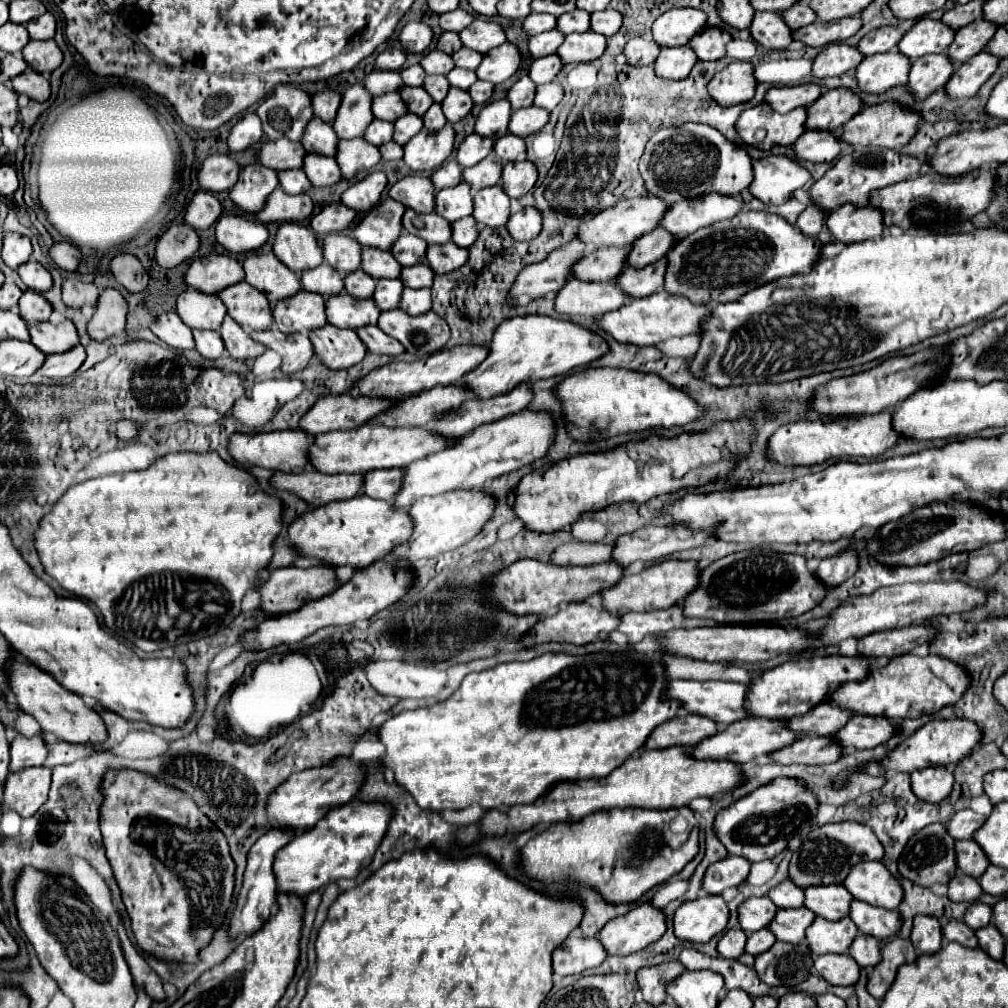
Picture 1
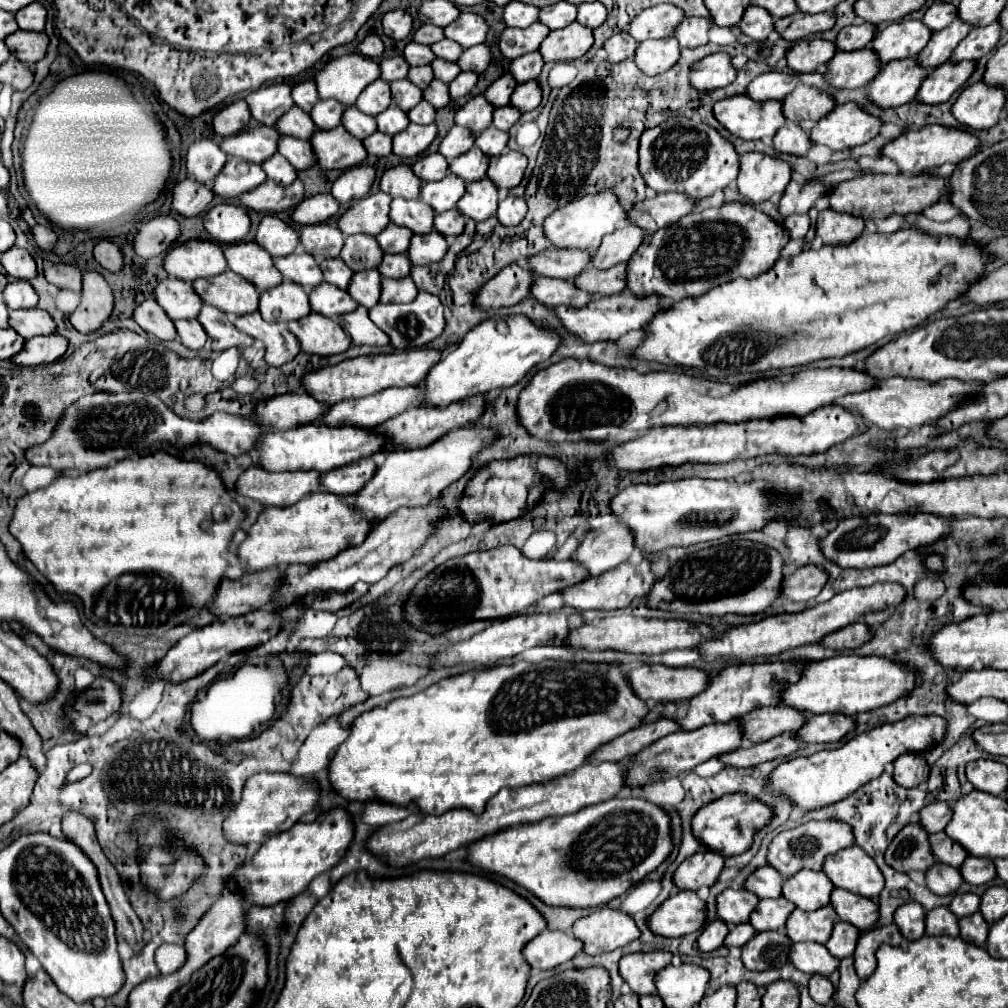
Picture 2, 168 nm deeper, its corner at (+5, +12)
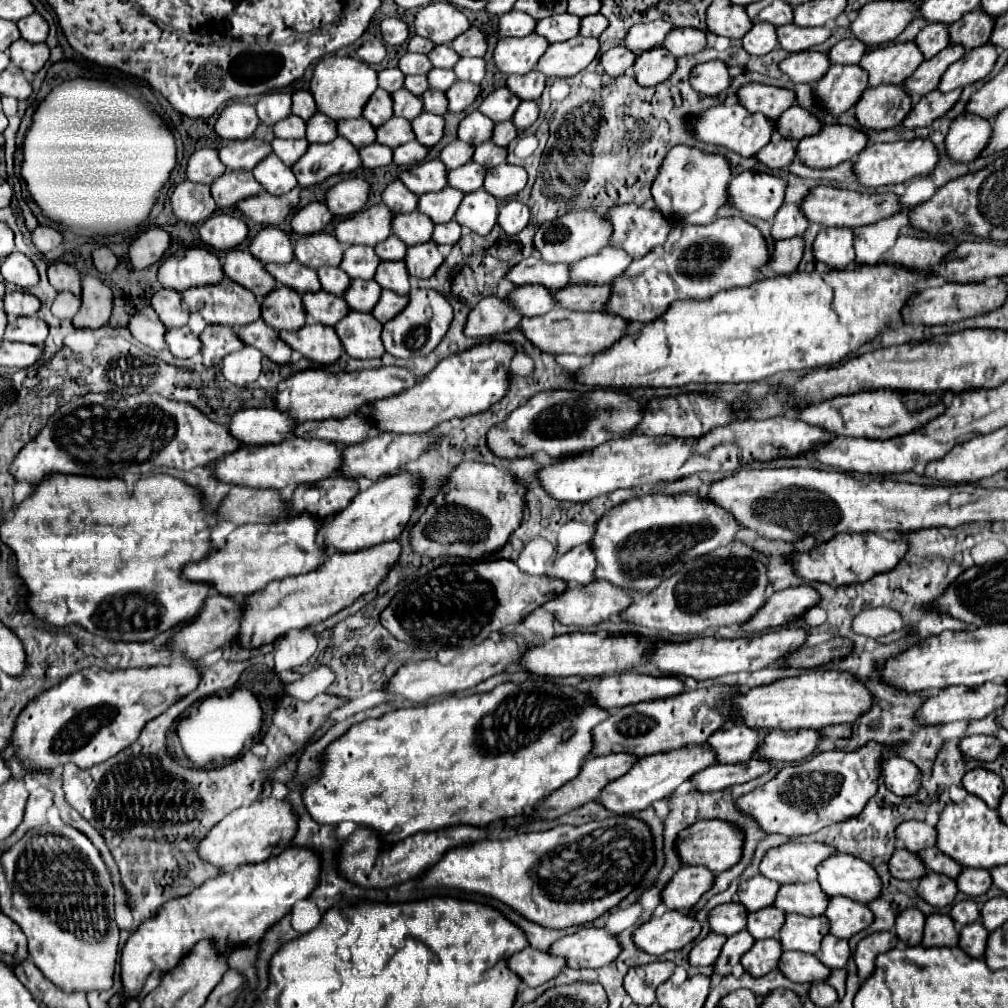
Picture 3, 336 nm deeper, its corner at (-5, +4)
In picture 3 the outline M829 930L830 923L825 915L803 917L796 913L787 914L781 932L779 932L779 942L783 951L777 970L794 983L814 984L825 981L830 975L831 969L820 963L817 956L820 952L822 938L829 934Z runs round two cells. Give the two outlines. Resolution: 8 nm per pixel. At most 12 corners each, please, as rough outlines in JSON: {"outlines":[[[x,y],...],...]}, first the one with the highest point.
{"outlines":[[[825,915],[785,916],[783,950],[818,956],[829,934]],[[782,951],[777,970],[801,984],[831,972],[816,955]]]}

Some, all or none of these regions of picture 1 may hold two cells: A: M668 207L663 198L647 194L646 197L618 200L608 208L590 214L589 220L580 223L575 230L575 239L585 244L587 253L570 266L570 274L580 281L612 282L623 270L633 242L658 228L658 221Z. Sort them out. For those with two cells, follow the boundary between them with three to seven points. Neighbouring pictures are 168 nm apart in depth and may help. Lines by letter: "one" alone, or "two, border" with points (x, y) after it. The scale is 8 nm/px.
A: two, border (631, 245), (599, 247), (587, 251)

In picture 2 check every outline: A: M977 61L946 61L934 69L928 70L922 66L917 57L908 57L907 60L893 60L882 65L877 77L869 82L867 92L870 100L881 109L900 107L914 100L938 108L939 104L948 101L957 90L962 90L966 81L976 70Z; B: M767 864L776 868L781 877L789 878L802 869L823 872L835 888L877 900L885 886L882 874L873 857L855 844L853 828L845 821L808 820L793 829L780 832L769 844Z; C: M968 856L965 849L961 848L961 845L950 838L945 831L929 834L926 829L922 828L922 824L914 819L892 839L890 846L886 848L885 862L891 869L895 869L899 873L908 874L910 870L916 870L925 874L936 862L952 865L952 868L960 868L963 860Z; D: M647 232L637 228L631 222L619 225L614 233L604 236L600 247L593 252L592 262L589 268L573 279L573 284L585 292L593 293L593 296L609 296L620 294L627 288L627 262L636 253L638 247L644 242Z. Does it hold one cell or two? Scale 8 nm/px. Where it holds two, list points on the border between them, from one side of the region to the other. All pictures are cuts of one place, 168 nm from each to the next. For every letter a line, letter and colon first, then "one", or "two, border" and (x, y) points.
A: two, border (930, 70), (917, 90), (917, 98)
B: two, border (854, 844), (830, 854), (824, 860), (823, 871)
C: two, border (931, 834), (928, 838), (928, 844), (931, 847), (932, 855), (937, 861)
D: two, border (626, 263), (619, 262), (608, 268), (590, 266)

